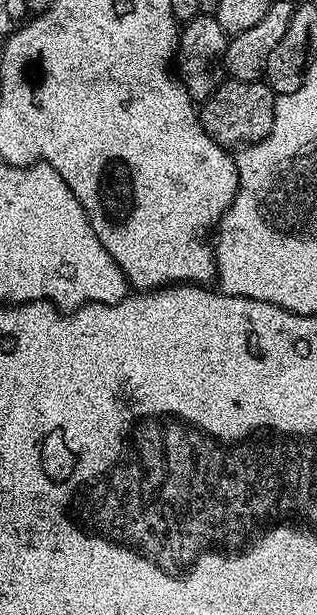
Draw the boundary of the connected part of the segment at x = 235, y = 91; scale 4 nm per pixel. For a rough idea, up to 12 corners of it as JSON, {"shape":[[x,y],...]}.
{"shape":[[225,80],[198,107],[217,145],[242,147],[273,128],[266,81]]}

